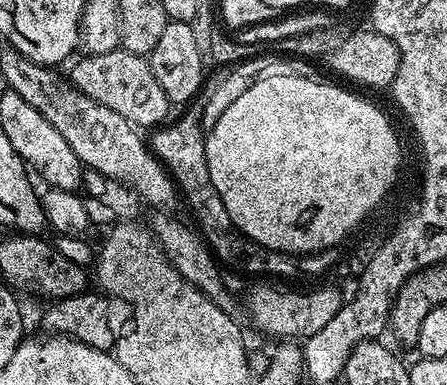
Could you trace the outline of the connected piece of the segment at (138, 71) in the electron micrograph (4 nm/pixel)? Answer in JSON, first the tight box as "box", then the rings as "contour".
{"box":[68,47,172,131],"contour":[[[119,47],[107,53],[91,53],[80,57],[69,66],[68,80],[74,88],[88,95],[88,99],[96,99],[96,103],[112,107],[116,115],[124,115],[124,119],[142,131],[161,126],[171,116],[172,106],[168,95],[164,95],[160,83],[156,83],[156,75],[152,75],[150,62],[143,54],[129,53]]]}

